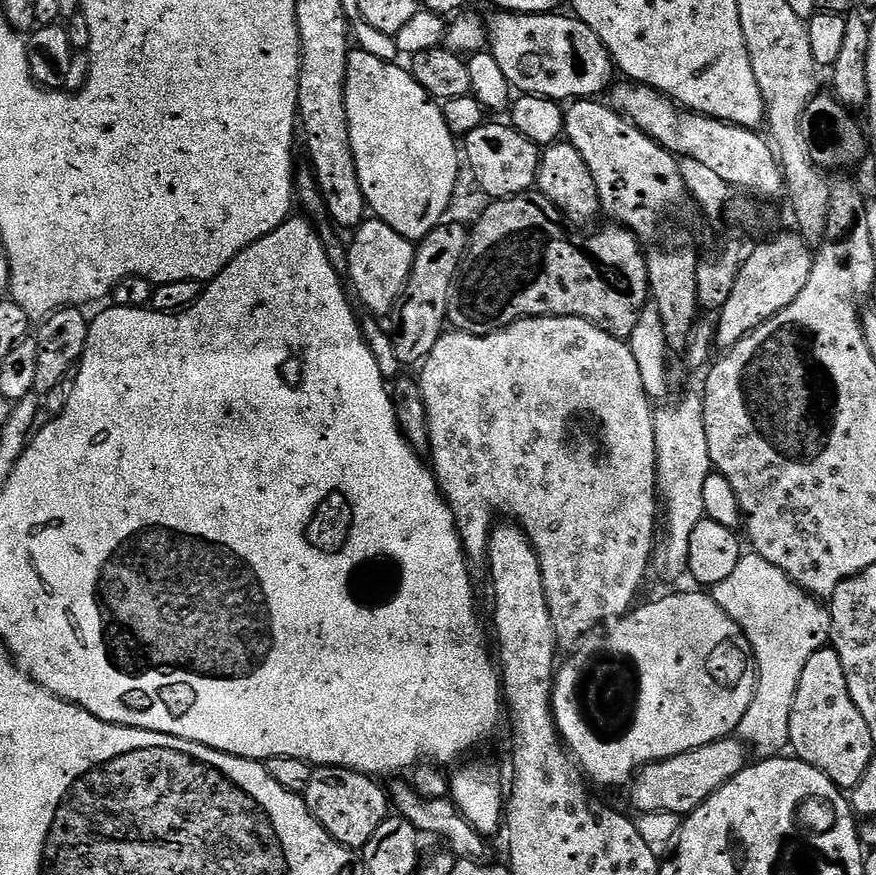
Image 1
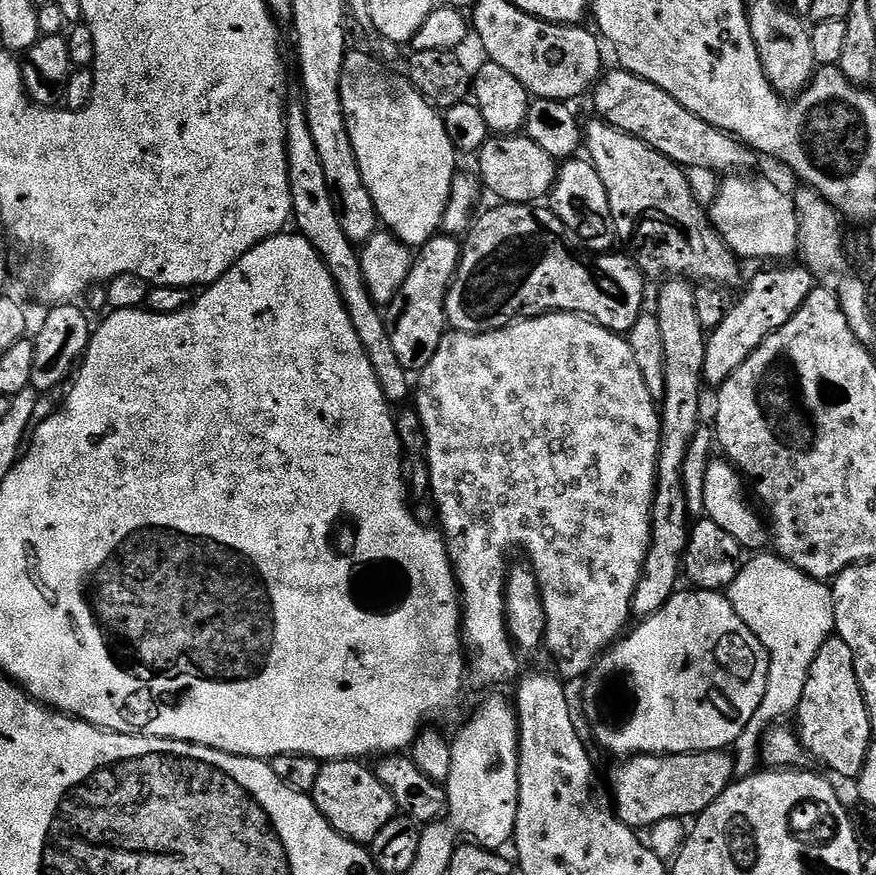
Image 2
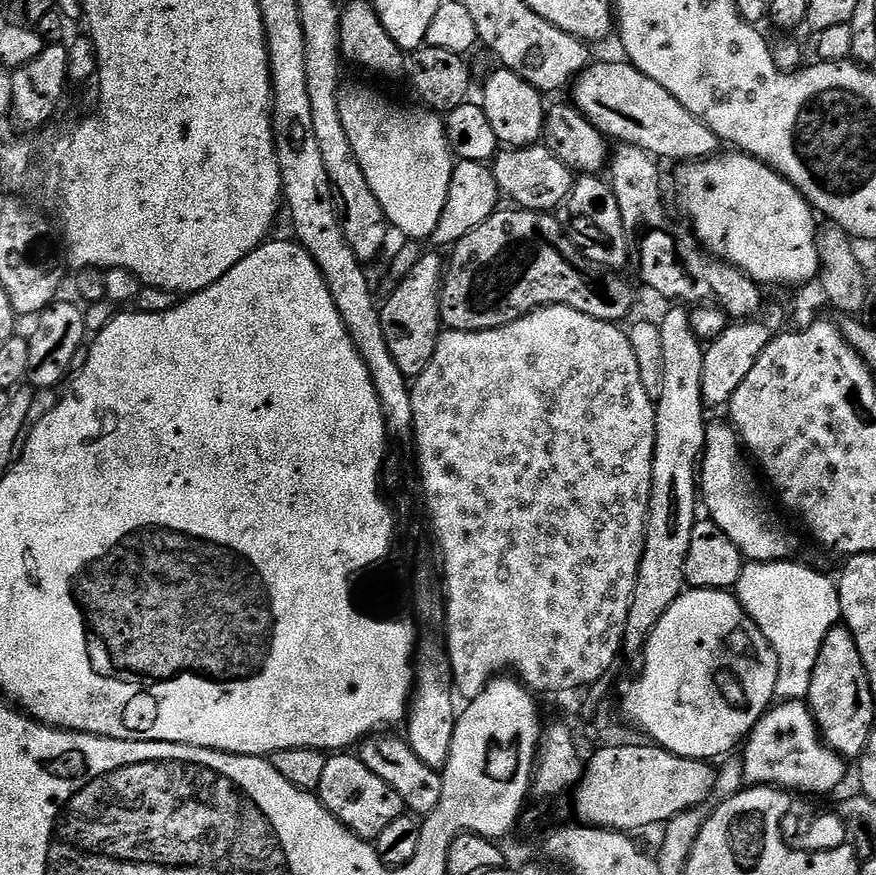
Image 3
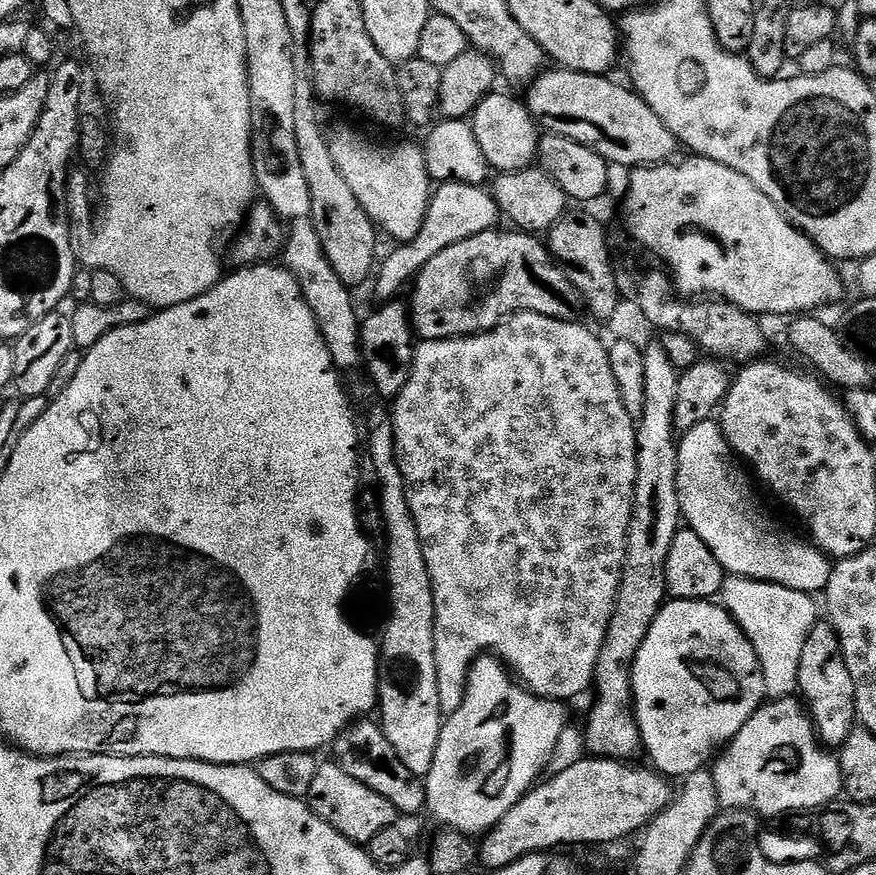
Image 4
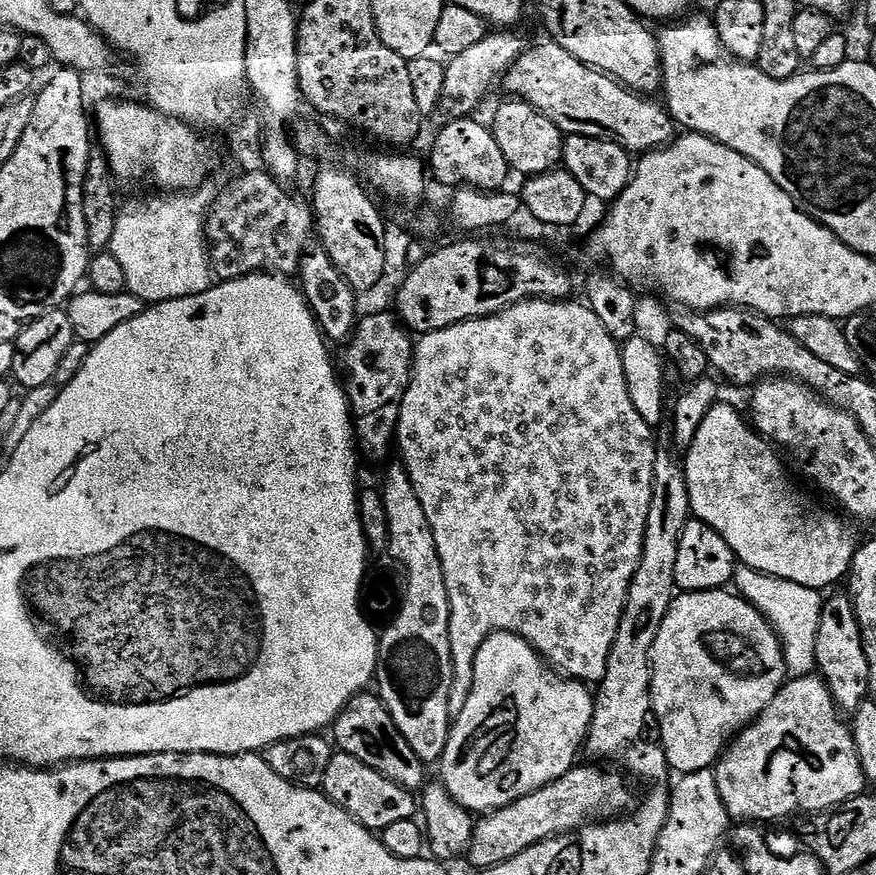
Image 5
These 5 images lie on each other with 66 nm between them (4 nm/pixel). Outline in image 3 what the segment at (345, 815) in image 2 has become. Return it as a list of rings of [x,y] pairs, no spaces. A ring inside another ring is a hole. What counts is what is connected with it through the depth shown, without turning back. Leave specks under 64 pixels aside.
[[[332,754],[328,756],[326,770],[322,773],[322,782],[318,789],[321,804],[334,818],[338,818],[344,826],[365,842],[375,842],[406,809],[398,790],[386,786],[370,766],[366,766],[356,754]]]

